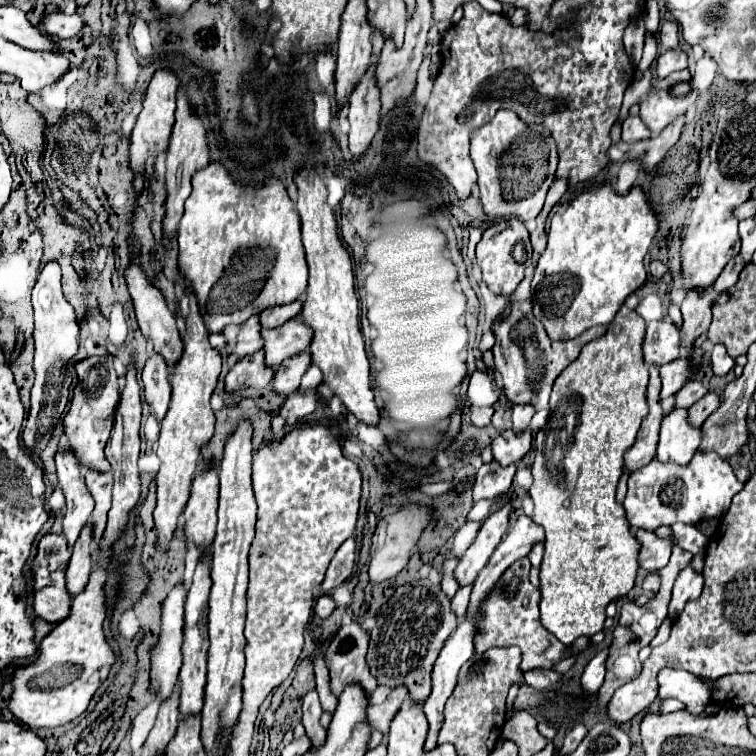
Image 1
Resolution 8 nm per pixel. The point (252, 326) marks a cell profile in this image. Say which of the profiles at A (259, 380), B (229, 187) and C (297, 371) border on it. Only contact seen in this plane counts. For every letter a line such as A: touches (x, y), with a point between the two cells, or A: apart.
A: touches (252, 353)
B: touches (241, 322)
C: apart

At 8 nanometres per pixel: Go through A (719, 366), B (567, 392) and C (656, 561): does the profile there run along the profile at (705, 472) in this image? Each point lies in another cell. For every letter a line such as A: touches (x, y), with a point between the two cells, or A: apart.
A: apart
B: touches (627, 518)
C: touches (644, 529)

